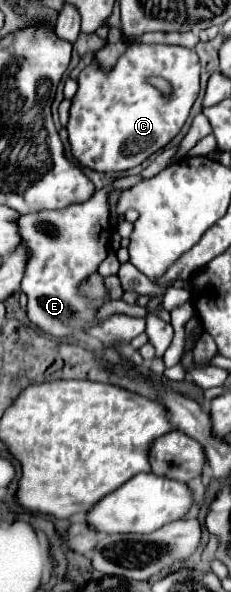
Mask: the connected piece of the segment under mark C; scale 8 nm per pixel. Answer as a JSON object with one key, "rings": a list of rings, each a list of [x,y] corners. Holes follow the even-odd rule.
{"rings":[[[131,45],[111,69],[103,69],[97,61],[91,61],[79,75],[79,89],[73,97],[71,105],[71,121],[67,123],[69,143],[75,159],[103,173],[119,173],[127,171],[135,165],[141,165],[149,155],[163,149],[183,127],[189,117],[189,111],[199,95],[199,59],[193,49],[177,47],[177,45]],[[149,77],[165,77],[171,87],[171,99],[165,99],[151,83]]]}

